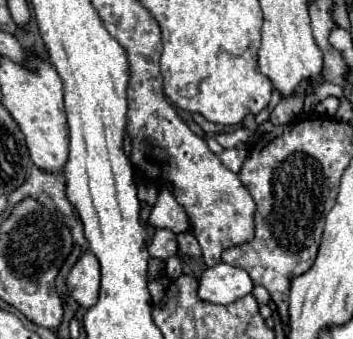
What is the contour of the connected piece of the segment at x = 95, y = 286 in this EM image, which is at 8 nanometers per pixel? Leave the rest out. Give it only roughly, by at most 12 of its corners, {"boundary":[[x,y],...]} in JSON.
{"boundary":[[85,253],[67,275],[81,307],[99,297],[99,261]]}

